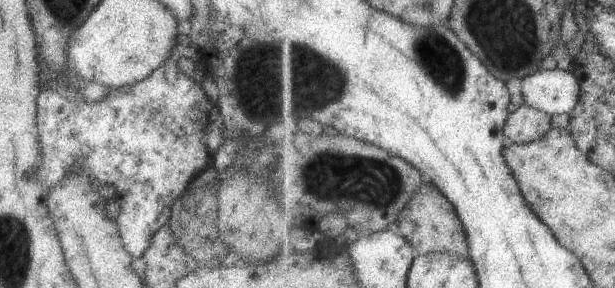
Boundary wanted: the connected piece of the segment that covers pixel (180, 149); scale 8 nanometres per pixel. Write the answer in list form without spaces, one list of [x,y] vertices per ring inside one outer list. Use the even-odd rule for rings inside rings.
[[[177,44],[161,67],[133,85],[110,88],[103,101],[71,101],[55,95],[56,92],[50,87],[37,95],[35,123],[41,149],[41,165],[33,177],[39,179],[45,189],[51,189],[57,185],[57,181],[65,179],[73,167],[77,167],[100,185],[111,185],[121,207],[115,219],[117,231],[125,251],[135,258],[142,257],[157,229],[169,225],[171,202],[186,191],[185,187],[193,178],[211,165],[213,154],[221,147],[224,138],[224,123],[217,104],[210,101],[192,77],[179,71],[177,61],[181,57],[197,62],[197,47]]]

